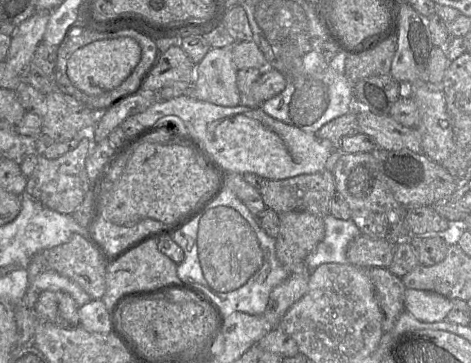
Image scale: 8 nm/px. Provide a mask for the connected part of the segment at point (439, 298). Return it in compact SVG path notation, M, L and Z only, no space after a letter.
M407 288L405 309L422 322L439 322L447 318L452 301L435 292Z

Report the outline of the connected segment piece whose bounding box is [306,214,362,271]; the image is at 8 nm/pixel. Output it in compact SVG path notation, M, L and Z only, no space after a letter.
M328 214L324 217L324 224L324 239L306 257L306 265L310 271L324 263L349 263L346 256L347 246L362 234L352 219L341 220Z

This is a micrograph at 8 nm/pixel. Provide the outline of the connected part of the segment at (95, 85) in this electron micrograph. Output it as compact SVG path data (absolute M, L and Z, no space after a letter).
M130 37L100 39L72 53L67 61L67 76L79 91L96 96L120 86L133 72L141 59L141 47Z

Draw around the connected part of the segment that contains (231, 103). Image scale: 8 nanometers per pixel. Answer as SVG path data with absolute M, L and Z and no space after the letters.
M229 45L223 48L211 48L210 51L205 55L205 57L196 65L196 74L194 78L194 83L192 84L191 93L185 93L185 94L192 94L198 100L209 102L209 103L219 105L219 106L235 107L235 106L240 105L240 93L237 87L237 80L236 80L238 69L235 66L232 59L232 47L233 45Z

